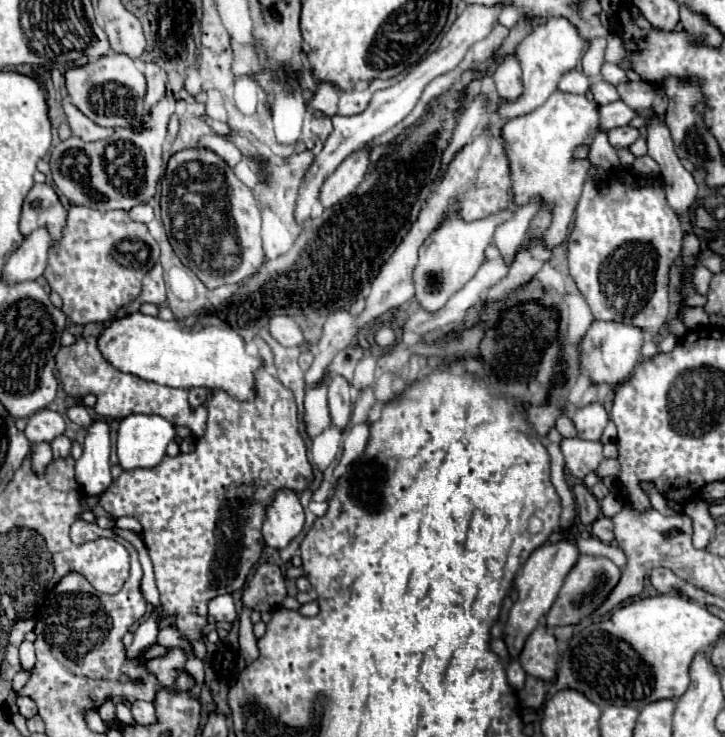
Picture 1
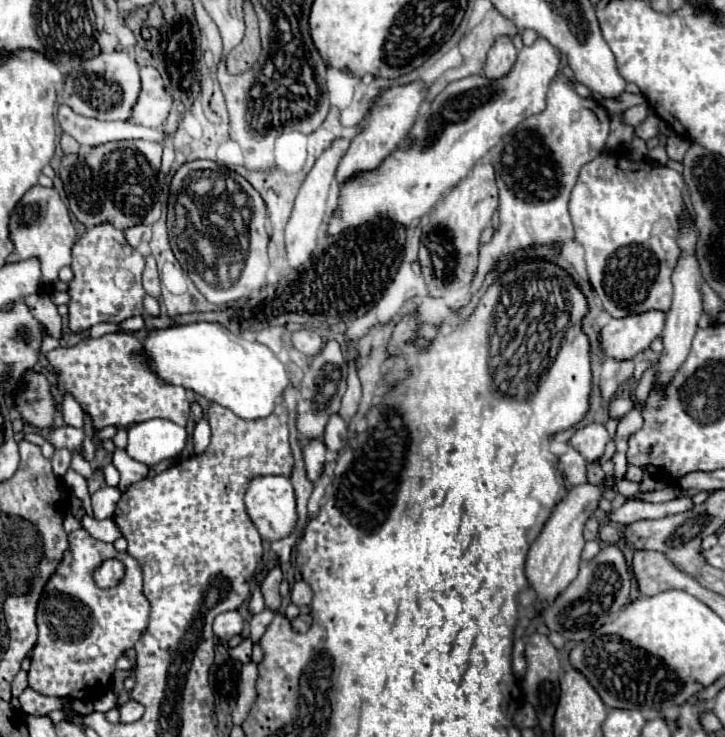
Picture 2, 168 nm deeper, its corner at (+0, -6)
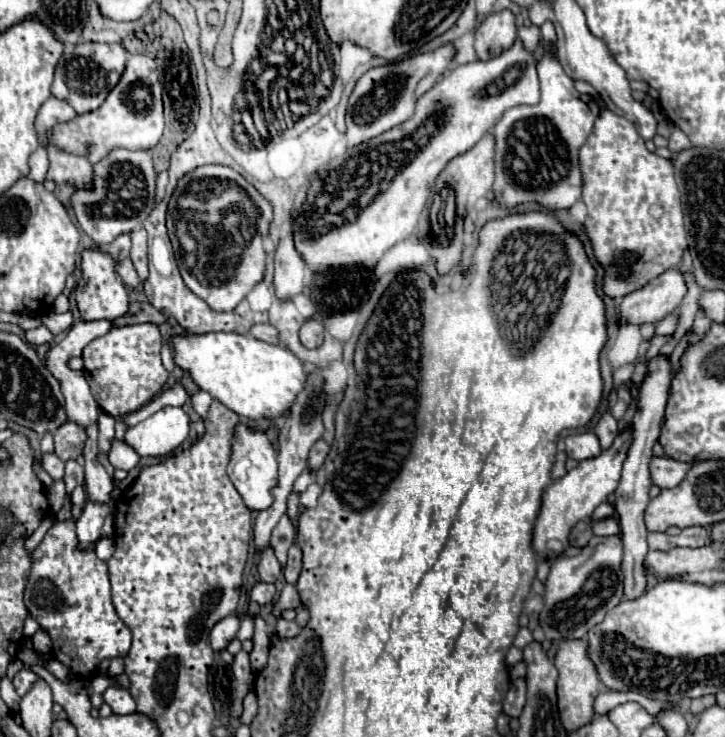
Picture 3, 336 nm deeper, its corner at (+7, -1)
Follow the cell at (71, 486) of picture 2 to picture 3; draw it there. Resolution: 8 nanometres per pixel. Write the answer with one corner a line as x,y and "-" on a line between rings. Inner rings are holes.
57,481
53,487
47,489
47,499
49,499
49,505
51,505
53,513
57,513
63,507
65,497
67,497
67,493
65,493
65,483
63,481

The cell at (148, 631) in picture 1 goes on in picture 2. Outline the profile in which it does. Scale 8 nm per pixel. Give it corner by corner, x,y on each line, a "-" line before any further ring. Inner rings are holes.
104,692
94,700
94,710
96,712
108,712
110,708
116,706
116,694
114,692

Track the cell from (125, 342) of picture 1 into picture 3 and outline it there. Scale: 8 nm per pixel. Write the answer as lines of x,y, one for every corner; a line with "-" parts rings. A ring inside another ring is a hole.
171,333
169,343
173,347
173,361
183,371
189,371
199,389
207,391
213,399
221,401
227,409
247,419
279,417
287,413
295,395
303,389
305,369
299,359
287,351
263,343
251,335
239,333

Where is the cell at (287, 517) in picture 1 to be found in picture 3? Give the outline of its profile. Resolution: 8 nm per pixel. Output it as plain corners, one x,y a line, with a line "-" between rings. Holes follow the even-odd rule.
245,427
235,429
233,453
231,453
231,463
227,467
227,473
249,511
259,513
273,505
275,497
271,491
277,487
277,453
265,433
253,433

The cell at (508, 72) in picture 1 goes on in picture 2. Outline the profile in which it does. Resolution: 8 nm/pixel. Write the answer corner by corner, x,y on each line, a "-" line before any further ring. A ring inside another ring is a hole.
498,36
494,44
488,50
486,64
484,64
484,74
488,78
502,78
510,72
512,64
516,62
516,48
512,44
510,36

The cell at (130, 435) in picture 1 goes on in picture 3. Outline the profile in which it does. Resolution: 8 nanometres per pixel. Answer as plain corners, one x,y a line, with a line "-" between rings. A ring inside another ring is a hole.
163,407
125,431
125,443
141,457
163,457
175,451
189,433
189,415
183,407

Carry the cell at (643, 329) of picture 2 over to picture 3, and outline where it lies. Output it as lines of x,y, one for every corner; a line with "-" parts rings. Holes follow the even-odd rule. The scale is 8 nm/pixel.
671,269
659,275
659,279
653,279
647,287
623,297
617,307
617,321
619,325
657,323
679,309
685,293
687,287
683,275
679,269

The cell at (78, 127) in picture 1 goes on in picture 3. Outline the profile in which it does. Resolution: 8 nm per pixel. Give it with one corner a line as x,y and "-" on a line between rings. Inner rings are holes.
49,97
43,107
39,109
39,115
37,115
37,121
35,121
35,129
39,133
39,139
41,139
41,145
46,146
45,131
55,127
57,123
65,123
65,121
71,121
75,119
77,113
75,109
67,103
67,101
61,101
57,97

